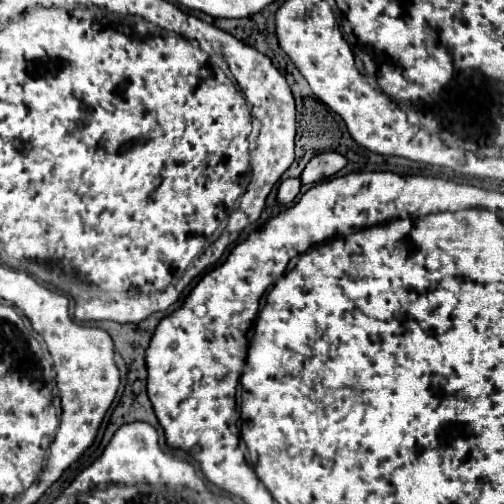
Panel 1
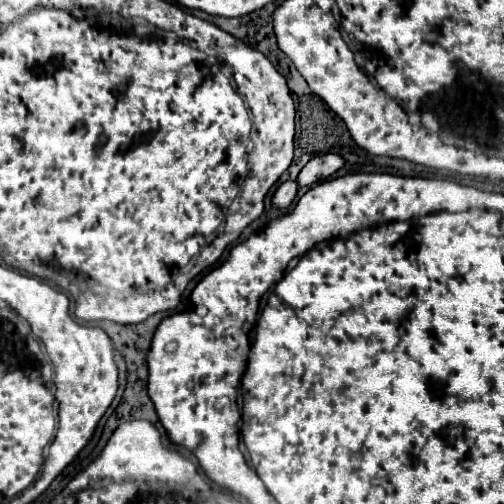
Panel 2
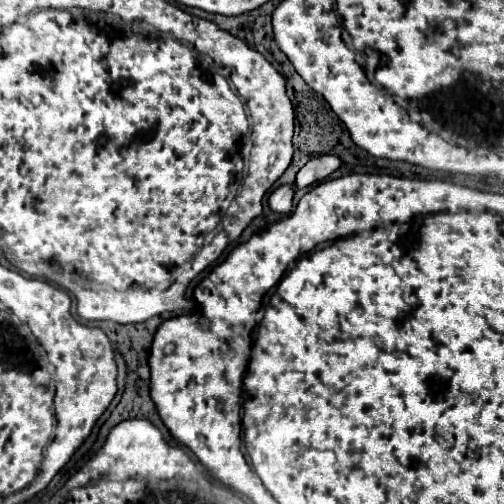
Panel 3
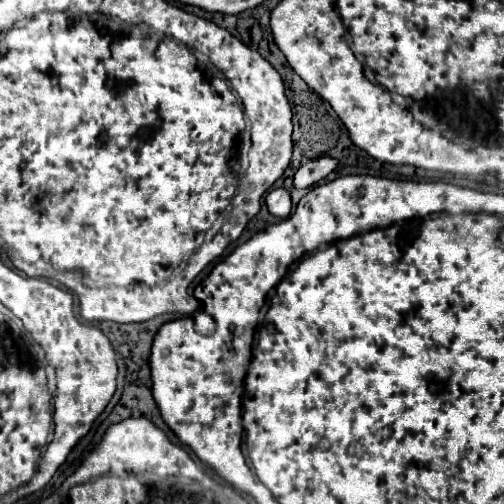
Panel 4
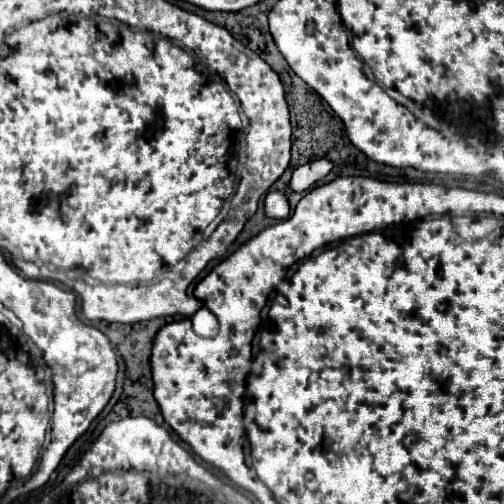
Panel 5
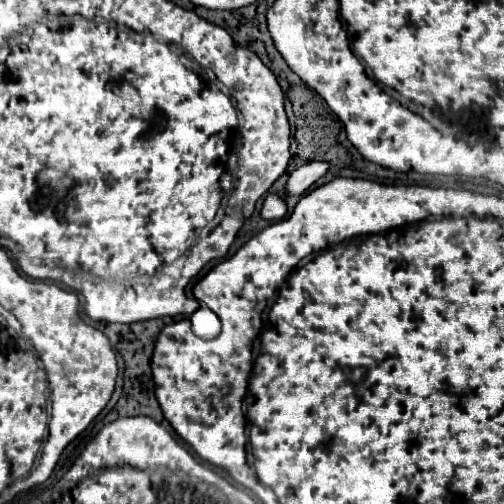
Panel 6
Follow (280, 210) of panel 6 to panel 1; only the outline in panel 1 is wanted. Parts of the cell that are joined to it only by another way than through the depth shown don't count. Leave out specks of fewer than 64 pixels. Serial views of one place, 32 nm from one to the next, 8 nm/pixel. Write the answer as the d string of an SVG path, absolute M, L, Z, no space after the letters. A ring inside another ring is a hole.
M288 178L288 180L284 180L280 184L278 194L276 194L276 200L280 204L290 204L298 196L298 192L300 192L300 180L298 178Z

